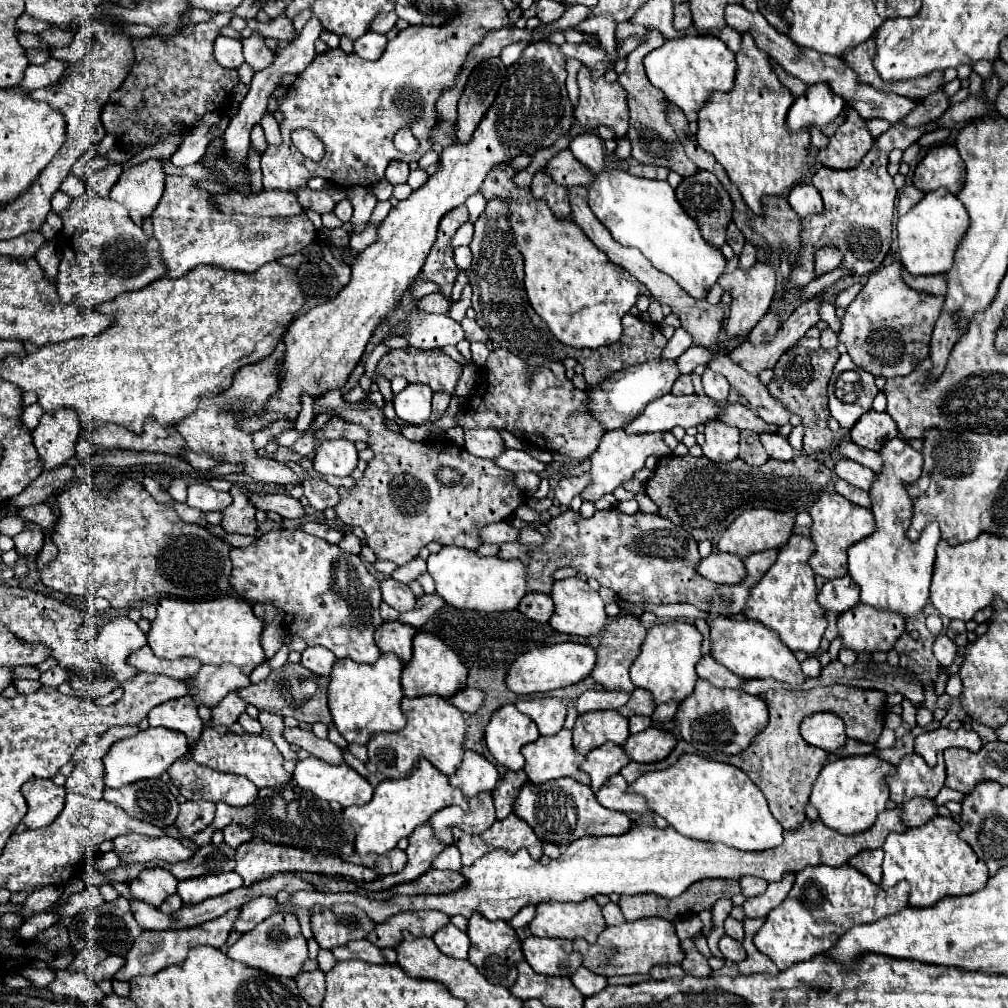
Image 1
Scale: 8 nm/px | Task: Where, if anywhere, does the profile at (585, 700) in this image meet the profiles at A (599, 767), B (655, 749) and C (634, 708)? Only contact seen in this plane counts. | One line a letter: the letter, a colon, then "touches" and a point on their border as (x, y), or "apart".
A: apart
B: apart
C: touches (624, 704)

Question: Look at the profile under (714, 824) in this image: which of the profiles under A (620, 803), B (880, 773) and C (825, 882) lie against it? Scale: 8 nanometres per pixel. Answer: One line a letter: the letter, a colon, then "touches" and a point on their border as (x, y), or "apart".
A: touches (639, 795)
B: apart
C: apart

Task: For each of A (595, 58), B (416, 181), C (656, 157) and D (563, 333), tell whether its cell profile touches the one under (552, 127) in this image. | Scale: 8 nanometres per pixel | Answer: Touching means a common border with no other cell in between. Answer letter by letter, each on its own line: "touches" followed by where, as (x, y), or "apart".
A: touches (560, 52)
B: touches (422, 185)
C: apart
D: touches (490, 171)

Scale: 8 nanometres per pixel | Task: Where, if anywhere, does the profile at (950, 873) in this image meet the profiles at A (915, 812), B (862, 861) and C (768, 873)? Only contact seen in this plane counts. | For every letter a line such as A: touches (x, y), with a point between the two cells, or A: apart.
A: touches (924, 823)
B: touches (881, 865)
C: touches (894, 832)

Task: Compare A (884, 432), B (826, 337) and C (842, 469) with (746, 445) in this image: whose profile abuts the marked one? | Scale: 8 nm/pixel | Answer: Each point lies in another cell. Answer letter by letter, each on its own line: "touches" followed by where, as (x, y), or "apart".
A: apart
B: apart
C: apart

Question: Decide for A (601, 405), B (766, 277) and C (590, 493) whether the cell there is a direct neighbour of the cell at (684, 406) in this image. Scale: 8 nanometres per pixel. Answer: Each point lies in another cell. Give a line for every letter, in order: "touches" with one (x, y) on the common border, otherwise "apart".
A: touches (644, 408)
B: apart
C: touches (640, 433)

